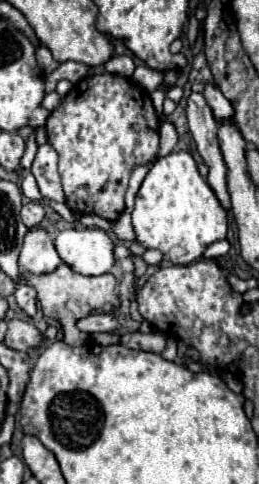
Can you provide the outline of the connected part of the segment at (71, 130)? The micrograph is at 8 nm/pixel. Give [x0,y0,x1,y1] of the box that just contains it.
[45,75,159,221]

